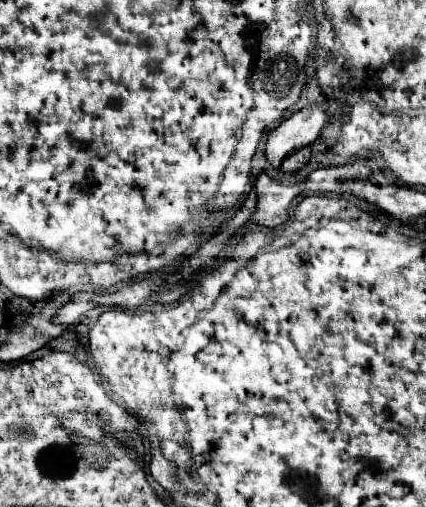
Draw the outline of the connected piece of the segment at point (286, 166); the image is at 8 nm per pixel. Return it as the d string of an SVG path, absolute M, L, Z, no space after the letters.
M310 147L296 149L292 155L288 155L288 157L282 161L282 171L286 171L286 173L298 171L308 159L310 159Z

